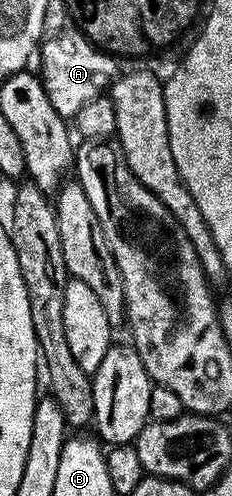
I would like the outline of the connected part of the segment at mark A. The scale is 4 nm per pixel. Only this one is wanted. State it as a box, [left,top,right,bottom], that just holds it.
[37,31,117,119]

